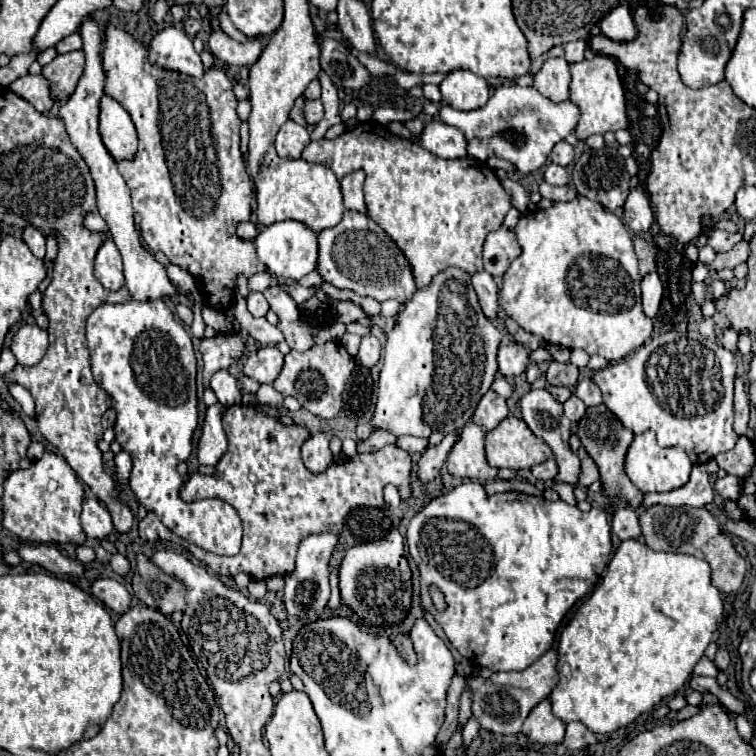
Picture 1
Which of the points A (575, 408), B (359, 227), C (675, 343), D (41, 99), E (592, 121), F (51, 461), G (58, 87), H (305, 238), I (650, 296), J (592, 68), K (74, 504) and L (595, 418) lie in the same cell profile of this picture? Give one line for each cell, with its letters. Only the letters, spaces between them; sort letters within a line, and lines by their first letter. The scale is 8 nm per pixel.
A
B
C
D
E J
F K
G
H
I
L

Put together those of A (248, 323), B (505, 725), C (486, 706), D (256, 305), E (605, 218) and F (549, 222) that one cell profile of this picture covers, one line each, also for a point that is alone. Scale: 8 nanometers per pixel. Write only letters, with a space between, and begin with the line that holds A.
A
B C
D
E F

